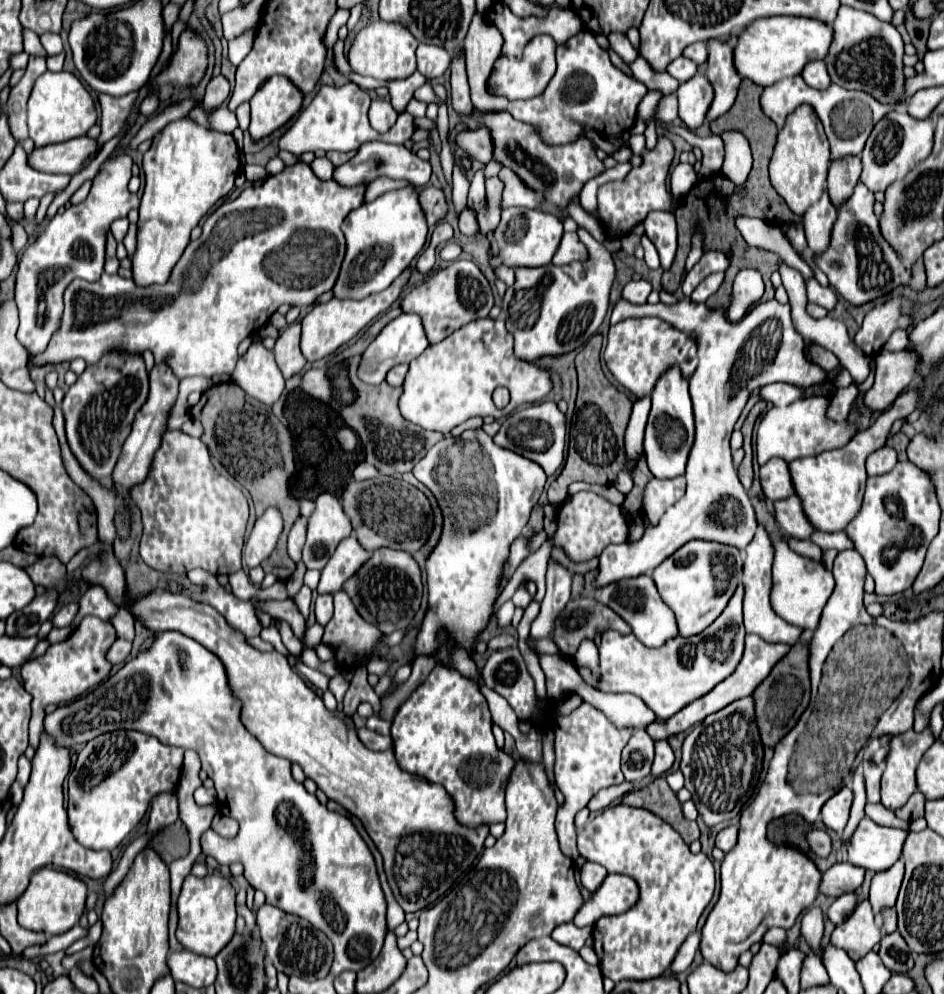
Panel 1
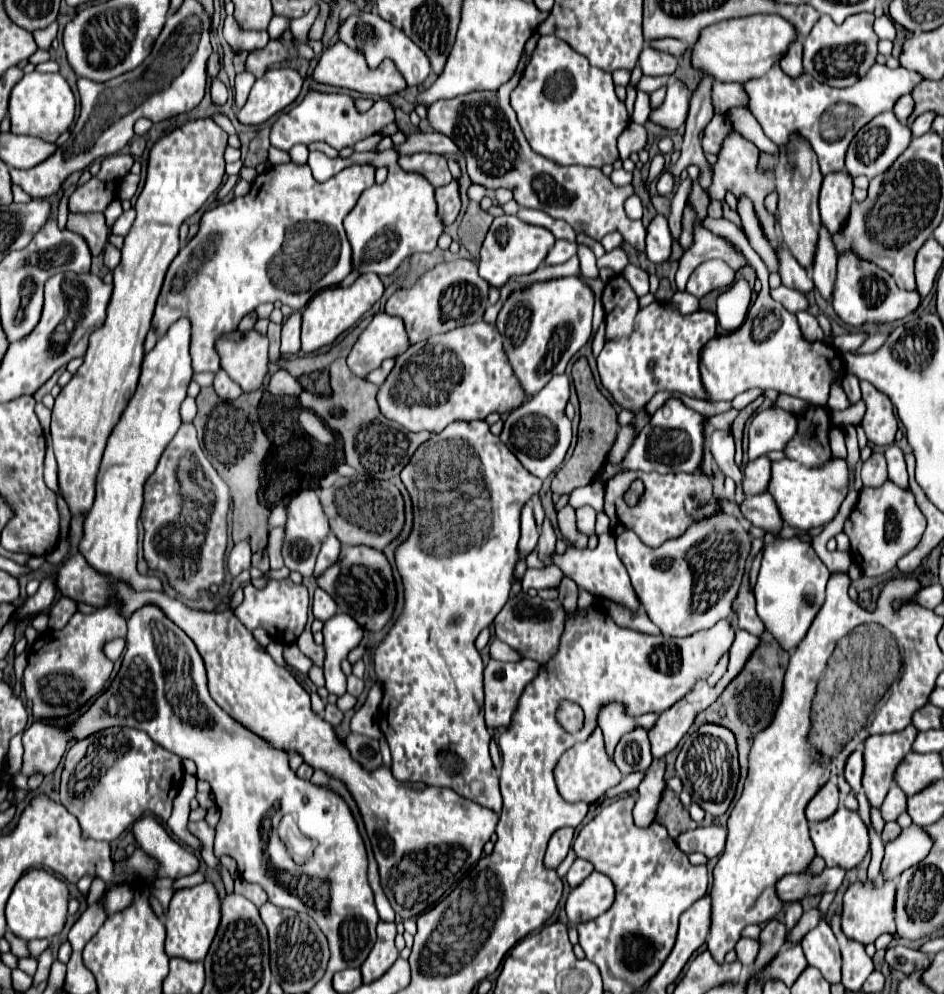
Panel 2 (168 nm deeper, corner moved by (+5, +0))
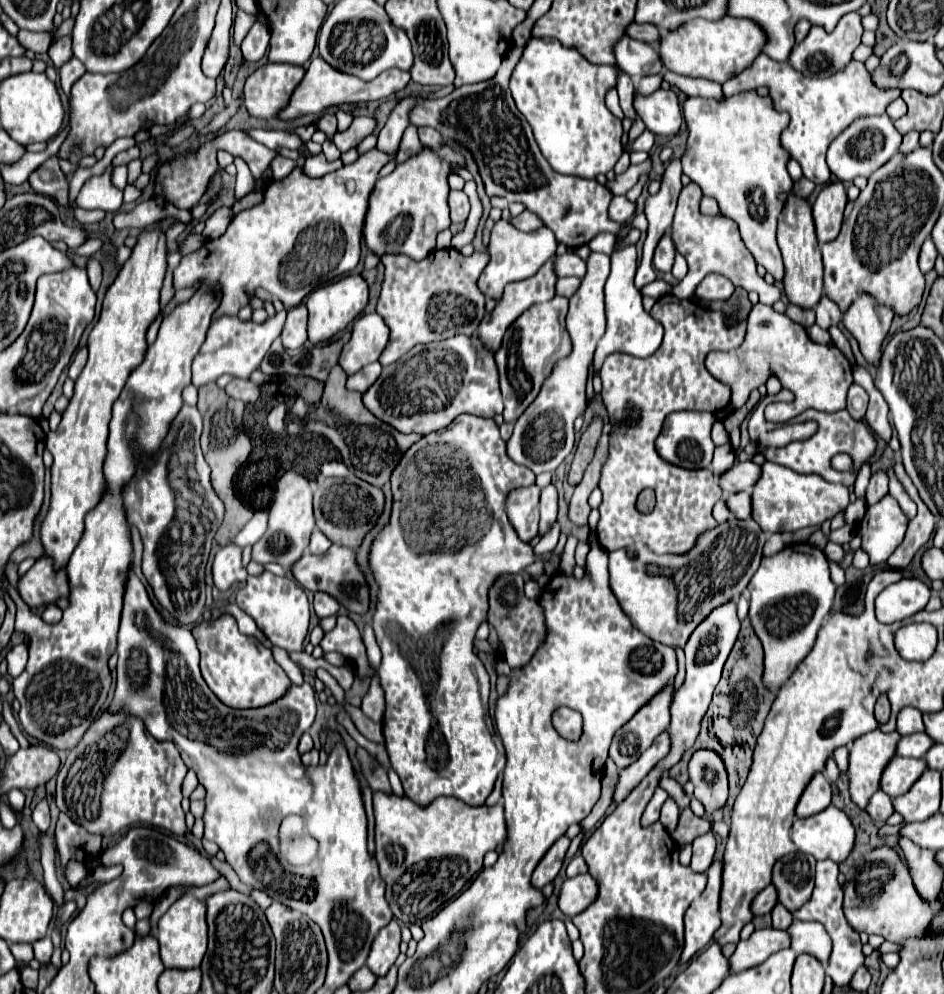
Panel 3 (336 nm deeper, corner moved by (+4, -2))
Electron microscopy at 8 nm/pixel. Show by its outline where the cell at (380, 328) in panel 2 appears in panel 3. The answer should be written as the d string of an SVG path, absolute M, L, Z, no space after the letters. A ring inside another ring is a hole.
M368 313L356 319L352 329L352 339L344 345L340 355L340 365L348 375L354 375L368 363L378 361L388 345L390 329L378 313Z

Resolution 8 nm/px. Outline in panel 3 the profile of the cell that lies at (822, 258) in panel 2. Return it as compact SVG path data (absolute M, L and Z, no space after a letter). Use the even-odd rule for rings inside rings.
M824 293L822 299L816 305L816 323L824 329L828 329L830 325L836 325L842 319L842 311L836 307L836 303L832 299L828 299L828 295Z

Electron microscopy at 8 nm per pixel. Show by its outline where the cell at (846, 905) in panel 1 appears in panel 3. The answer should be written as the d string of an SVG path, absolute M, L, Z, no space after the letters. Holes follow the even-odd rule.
M758 929L750 935L750 939L740 941L736 945L734 955L730 957L732 963L732 973L750 969L754 965L764 963L772 953L790 947L790 935L788 931L778 931L778 929Z

